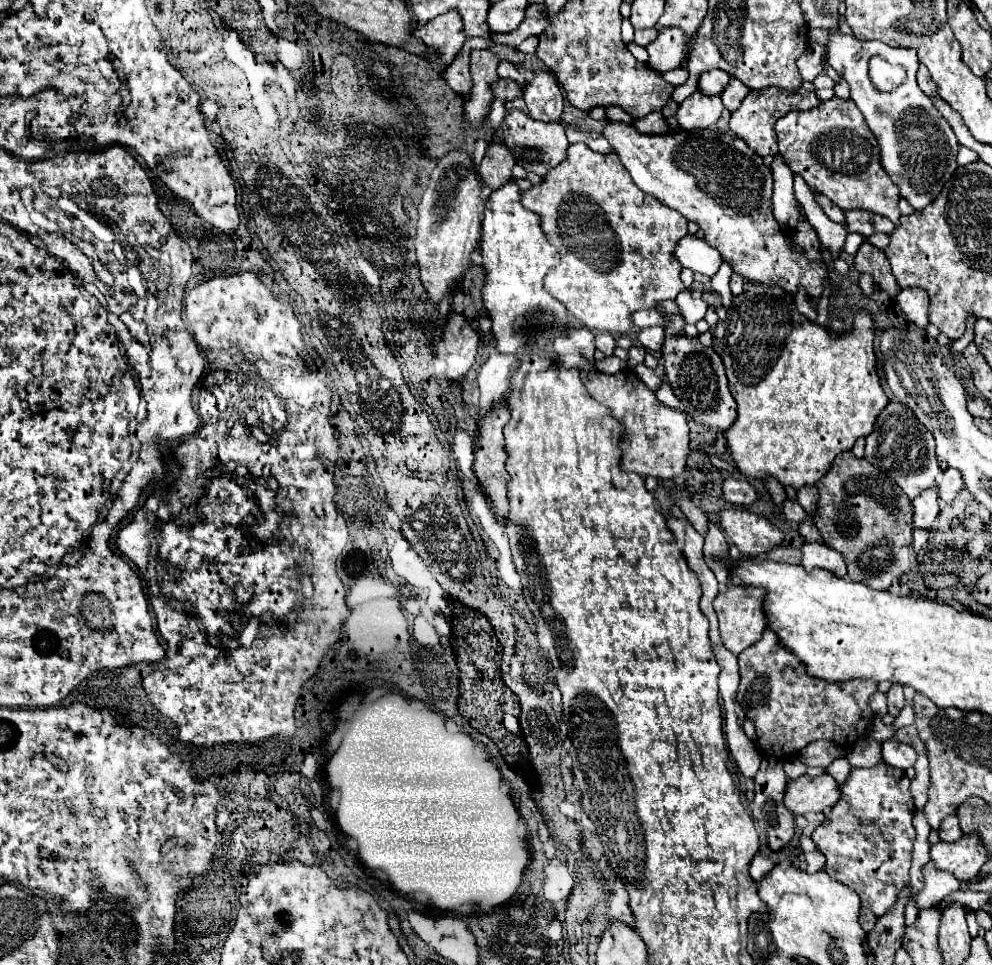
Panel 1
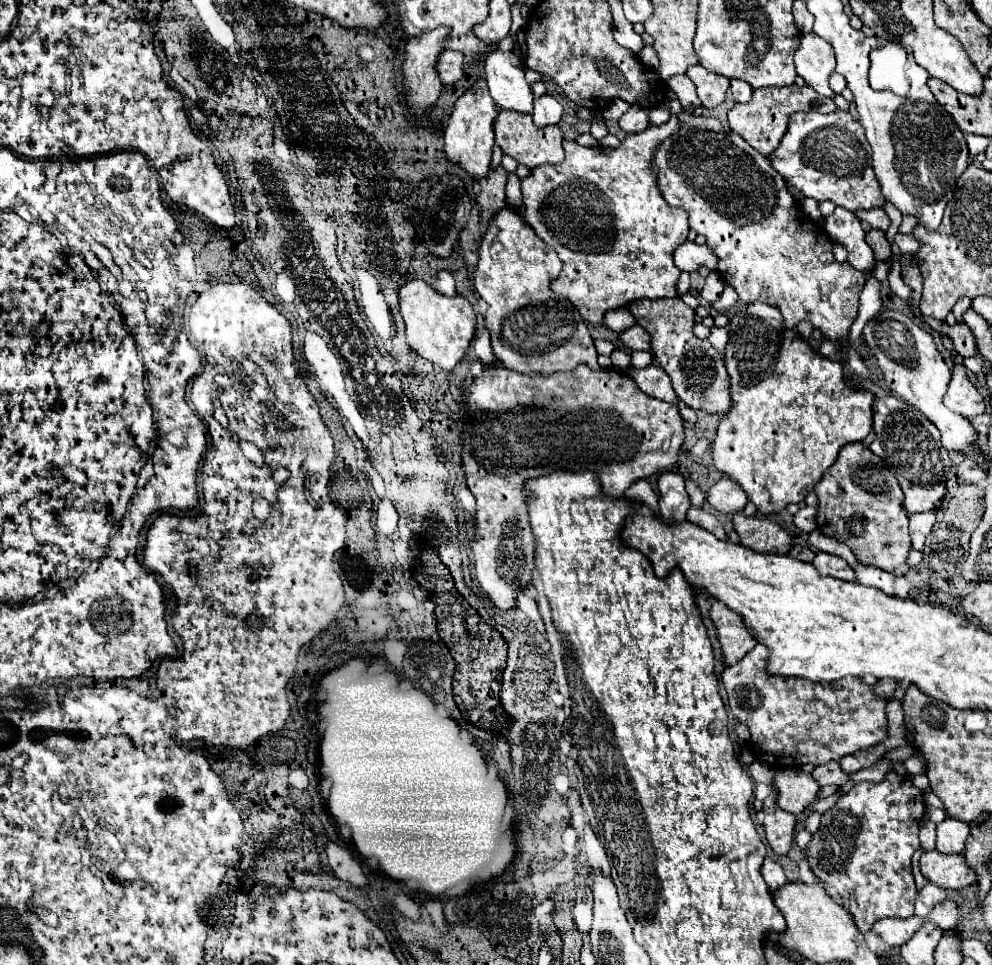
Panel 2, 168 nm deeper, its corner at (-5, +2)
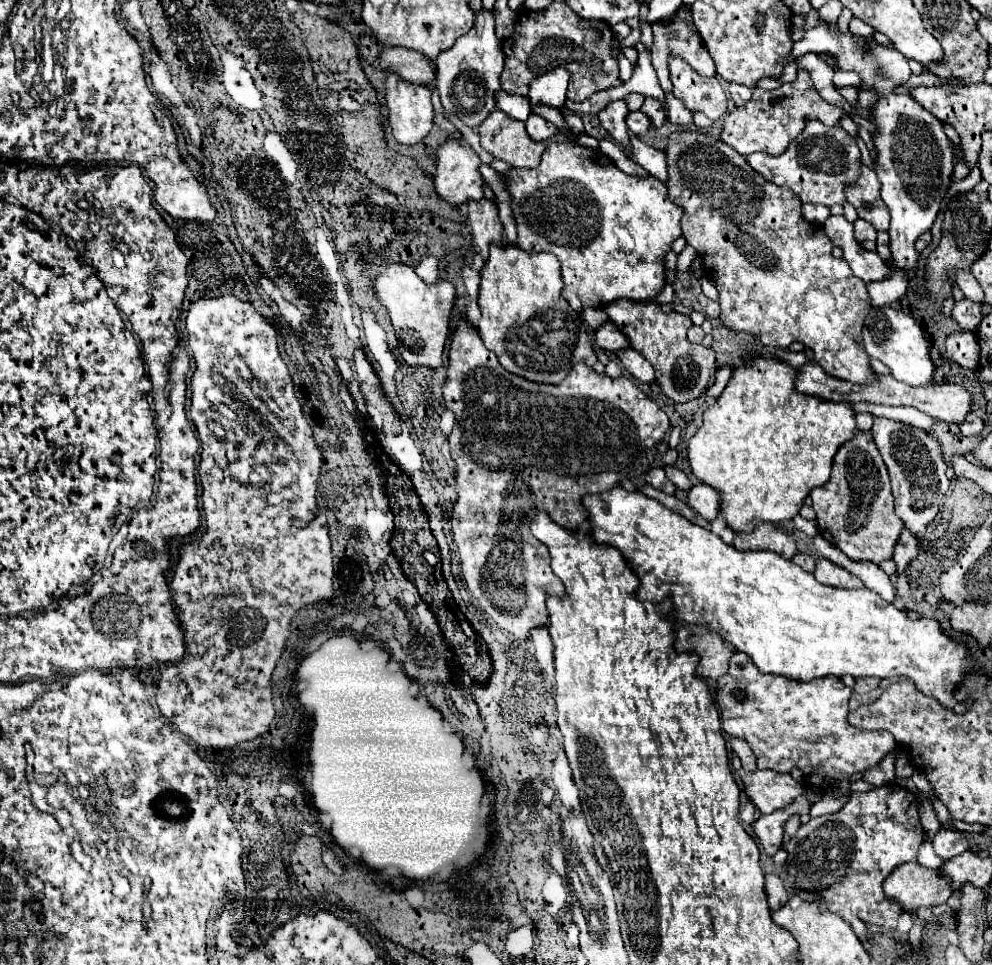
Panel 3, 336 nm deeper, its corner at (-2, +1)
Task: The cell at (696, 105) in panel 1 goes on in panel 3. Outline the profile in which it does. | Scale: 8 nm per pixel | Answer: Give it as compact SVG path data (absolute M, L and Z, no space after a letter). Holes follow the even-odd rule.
M572 140L568 142L548 142L548 148L542 156L542 162L538 164L538 168L534 170L528 170L528 168L510 168L508 172L502 172L502 182L512 198L510 202L510 208L512 208L512 216L514 216L514 222L516 222L516 228L518 228L518 246L526 252L550 252L554 254L558 260L560 260L560 266L562 266L562 280L564 280L564 288L562 288L562 296L564 300L576 310L576 312L582 312L582 308L586 306L592 306L592 308L604 308L606 304L618 300L618 298L626 298L626 300L650 300L654 298L666 284L666 278L664 278L664 254L670 252L670 244L682 234L680 230L680 218L682 218L682 208L678 208L676 204L670 202L668 198L668 190L666 186L654 178L654 176L648 176L648 178L638 178L638 176L628 176L624 172L620 172L606 156L602 156L598 150L592 150L592 148L584 148ZM596 158L602 158L602 164L596 162Z

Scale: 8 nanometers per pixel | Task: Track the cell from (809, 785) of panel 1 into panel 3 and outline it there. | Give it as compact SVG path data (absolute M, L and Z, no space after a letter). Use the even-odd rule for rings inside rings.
M774 770L748 772L742 776L742 782L746 796L762 814L784 808L790 804L790 800L798 798L804 792L804 786L790 774L780 774Z

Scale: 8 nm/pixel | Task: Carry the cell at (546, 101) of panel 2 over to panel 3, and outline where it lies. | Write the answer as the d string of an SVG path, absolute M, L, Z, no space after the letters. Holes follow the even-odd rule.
M532 112L530 118L526 120L526 132L528 132L528 136L532 140L542 142L542 140L550 140L550 136L554 136L558 130L556 130L554 124L550 124L548 120L544 120L542 116Z

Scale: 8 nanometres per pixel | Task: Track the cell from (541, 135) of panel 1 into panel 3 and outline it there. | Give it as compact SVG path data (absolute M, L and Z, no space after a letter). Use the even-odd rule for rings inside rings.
M494 110L480 126L480 144L496 160L504 160L514 168L536 168L546 150L546 142L538 144L526 136L524 122L510 120L502 110Z

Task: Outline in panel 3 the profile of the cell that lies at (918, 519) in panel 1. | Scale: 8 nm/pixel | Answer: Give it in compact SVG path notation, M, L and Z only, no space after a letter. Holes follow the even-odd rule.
M902 530L898 542L896 542L896 548L894 548L894 554L892 554L892 560L896 564L896 574L904 572L906 566L910 564L912 558L916 558L918 554L918 540L914 536L910 536L910 532Z

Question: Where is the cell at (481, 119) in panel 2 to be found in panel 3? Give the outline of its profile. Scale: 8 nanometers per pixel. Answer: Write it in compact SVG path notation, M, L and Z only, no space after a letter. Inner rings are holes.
M448 138L446 144L438 148L438 162L434 174L436 194L452 206L484 198L482 178L478 174L480 164L480 158L466 144L464 138L460 140L460 144Z

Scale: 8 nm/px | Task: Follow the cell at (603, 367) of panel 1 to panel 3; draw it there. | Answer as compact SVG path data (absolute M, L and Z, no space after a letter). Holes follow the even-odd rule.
M490 246L490 258L482 268L480 274L480 294L478 294L478 306L480 306L480 338L484 340L484 346L492 352L496 352L498 362L504 370L522 376L530 382L542 382L542 384L558 384L568 376L574 364L584 362L586 366L596 364L596 354L592 348L592 342L588 338L588 332L578 316L566 304L566 300L560 296L562 290L562 276L560 276L560 264L558 258L550 256L548 252L542 254L528 254L522 252L518 246Z

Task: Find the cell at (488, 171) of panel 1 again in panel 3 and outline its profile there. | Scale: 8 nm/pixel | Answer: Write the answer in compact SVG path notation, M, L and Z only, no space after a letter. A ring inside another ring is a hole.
M470 200L468 204L468 222L472 228L472 240L482 258L488 258L490 244L504 244L502 224L498 220L498 210L490 200Z

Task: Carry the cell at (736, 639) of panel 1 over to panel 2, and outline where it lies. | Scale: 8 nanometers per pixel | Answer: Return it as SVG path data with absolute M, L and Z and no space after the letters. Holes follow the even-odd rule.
M715 601L711 605L711 619L717 627L717 637L721 641L723 657L727 665L737 663L747 655L757 645L757 639L747 631L743 617L735 611L731 611L725 603Z

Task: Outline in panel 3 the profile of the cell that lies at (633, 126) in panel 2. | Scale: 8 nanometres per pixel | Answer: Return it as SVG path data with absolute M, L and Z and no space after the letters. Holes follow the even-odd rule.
M624 100L608 102L600 110L600 114L598 114L602 126L612 134L612 138L620 146L630 146L630 136L628 136L628 126L626 126L626 114L628 114L628 108L626 108Z

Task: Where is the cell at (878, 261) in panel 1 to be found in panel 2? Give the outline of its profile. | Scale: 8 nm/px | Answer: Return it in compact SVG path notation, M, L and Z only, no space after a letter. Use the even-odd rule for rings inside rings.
M871 229L871 231L865 235L865 241L867 241L867 245L873 249L875 261L887 261L887 259L891 259L891 243L887 241L887 237L885 237L883 231Z

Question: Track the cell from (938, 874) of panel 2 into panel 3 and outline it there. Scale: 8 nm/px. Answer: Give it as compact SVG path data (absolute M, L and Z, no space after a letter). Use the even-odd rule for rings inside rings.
M908 862L898 866L884 882L884 894L896 900L902 910L916 912L920 908L932 908L946 904L952 896L950 884L944 884L936 870L924 868L918 862Z

